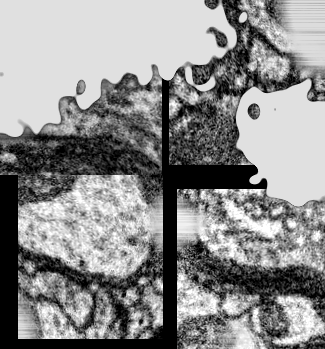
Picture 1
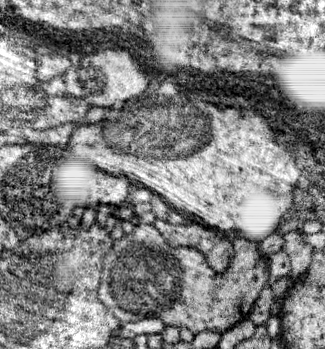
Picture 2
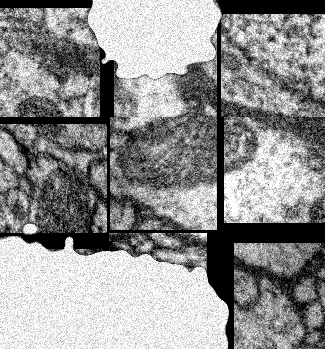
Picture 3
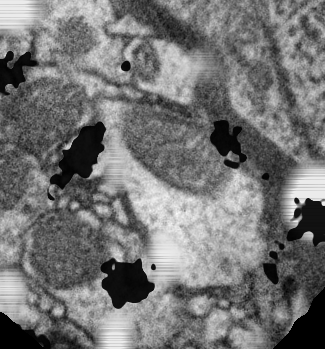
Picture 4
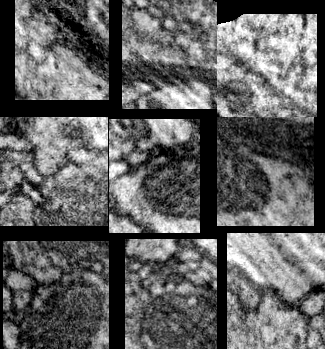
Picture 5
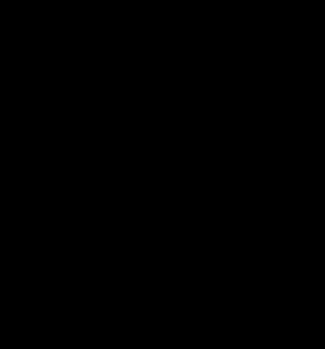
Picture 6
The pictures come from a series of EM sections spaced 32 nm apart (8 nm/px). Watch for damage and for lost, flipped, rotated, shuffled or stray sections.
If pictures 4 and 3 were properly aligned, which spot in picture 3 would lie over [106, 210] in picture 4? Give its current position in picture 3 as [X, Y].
[152, 244]

